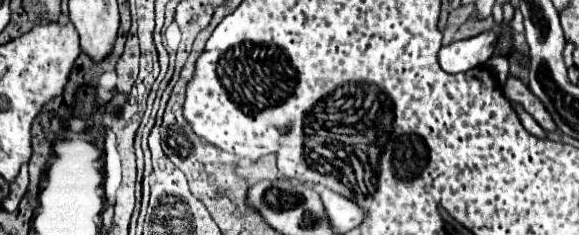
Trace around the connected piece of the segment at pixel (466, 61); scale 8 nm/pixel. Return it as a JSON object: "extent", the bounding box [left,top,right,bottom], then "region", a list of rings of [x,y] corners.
{"extent":[439,27,497,73],"region":[[[495,27],[485,29],[483,33],[479,33],[475,37],[455,41],[455,43],[443,47],[439,51],[439,65],[447,73],[469,71],[469,69],[473,69],[477,65],[483,65],[493,55],[495,43],[497,43]]]}

